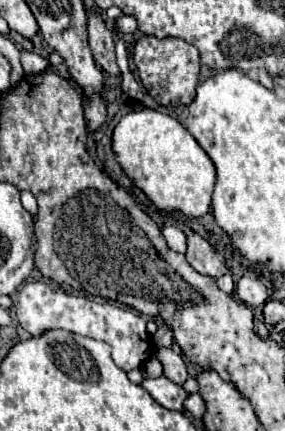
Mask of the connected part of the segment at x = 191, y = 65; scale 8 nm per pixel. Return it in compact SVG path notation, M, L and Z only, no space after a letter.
M141 37L133 47L133 61L139 71L139 79L147 93L163 107L189 105L195 99L195 87L199 83L199 51L183 39L157 39Z

